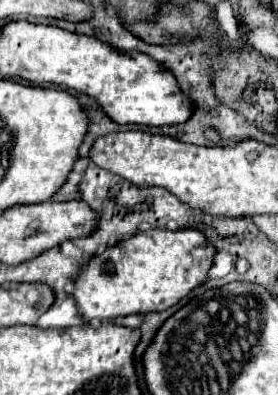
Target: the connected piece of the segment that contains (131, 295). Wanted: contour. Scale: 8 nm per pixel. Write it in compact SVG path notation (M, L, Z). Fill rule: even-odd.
M164 228L138 232L130 238L124 238L114 248L108 248L106 252L92 256L84 264L80 276L76 278L72 296L76 300L80 314L86 318L86 322L108 320L108 318L114 320L118 316L128 316L128 314L148 314L156 310L168 310L208 278L208 270L214 264L214 254L216 254L216 248L212 244L208 246L206 236L194 228L182 228L176 232L164 230Z

